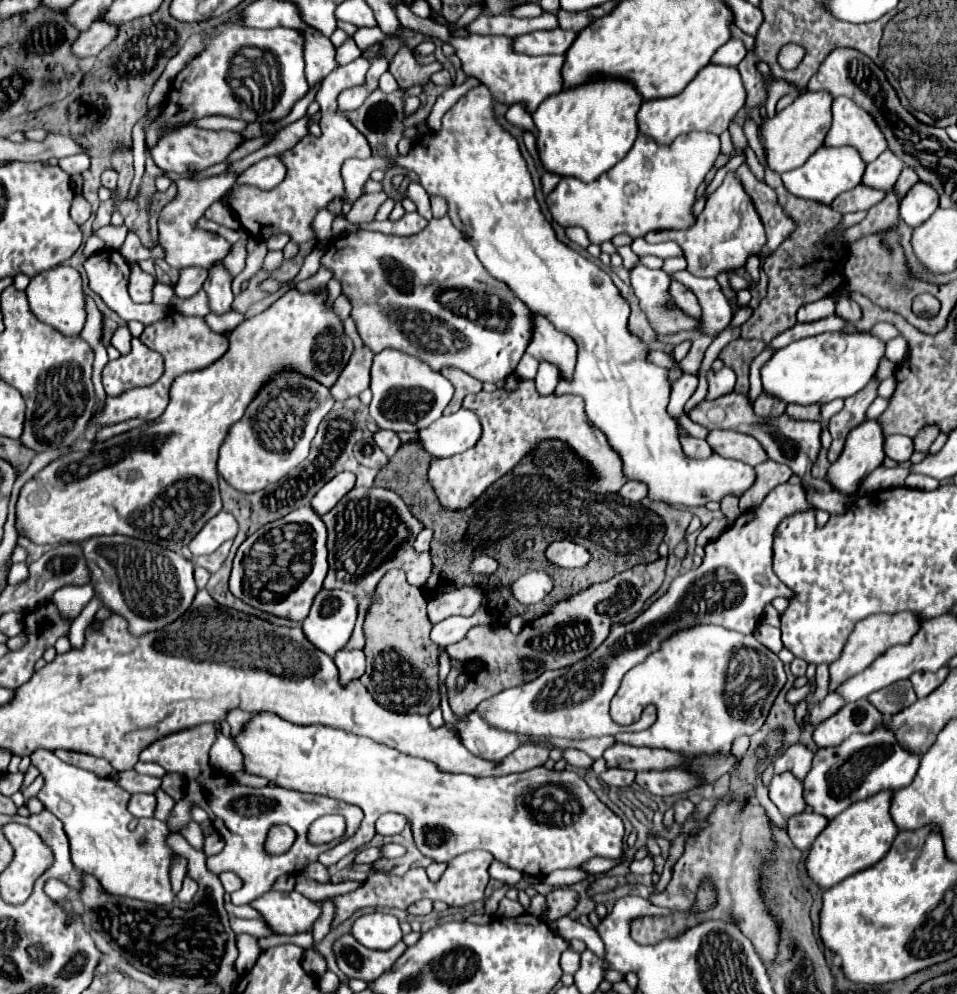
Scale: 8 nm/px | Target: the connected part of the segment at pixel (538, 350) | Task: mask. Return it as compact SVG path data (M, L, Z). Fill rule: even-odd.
M532 312L532 338L528 344L528 352L536 360L546 360L556 364L566 380L572 378L576 352L578 352L576 342L564 332L556 330L550 324L550 320L546 320L544 316L536 316L534 312Z

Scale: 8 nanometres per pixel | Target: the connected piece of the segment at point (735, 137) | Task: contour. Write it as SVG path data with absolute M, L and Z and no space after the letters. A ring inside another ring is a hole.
M732 122L730 124L730 134L732 134L732 142L734 142L734 148L736 148L736 152L744 152L744 146L748 144L746 142L746 136L744 136L744 132L742 132L742 128L736 124L736 122Z

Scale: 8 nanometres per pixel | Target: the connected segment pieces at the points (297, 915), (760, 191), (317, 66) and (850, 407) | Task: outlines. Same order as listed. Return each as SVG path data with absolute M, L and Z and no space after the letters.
M266 892L250 906L260 912L262 920L274 934L296 934L312 930L312 924L322 912L320 904L310 902L300 892Z
M742 164L738 168L738 176L740 176L746 192L754 200L754 206L758 208L758 214L762 216L762 222L766 226L766 238L768 238L766 246L770 252L774 252L786 238L790 238L790 234L796 230L796 224L794 224L794 220L790 220L790 216L778 204L776 192L770 186L766 186L764 182L760 182L748 170L746 164Z
M306 28L302 34L306 40L306 46L304 46L306 82L310 88L314 88L340 64L336 62L336 48L326 36L322 36L314 28Z
M872 378L870 384L866 388L862 388L862 392L850 396L844 400L844 408L834 414L828 422L828 430L832 434L832 446L828 450L828 460L830 462L836 462L842 448L844 448L844 442L846 442L846 436L848 432L858 426L860 422L864 422L864 412L866 408L872 404L872 400L878 396L876 390L878 390L878 384L880 380Z

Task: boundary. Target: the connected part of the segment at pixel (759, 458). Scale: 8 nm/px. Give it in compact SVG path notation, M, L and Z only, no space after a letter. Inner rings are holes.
M712 430L708 434L708 444L716 454L720 454L724 458L740 460L750 466L758 466L768 460L766 452L762 450L762 446L756 438L738 434L734 430Z

